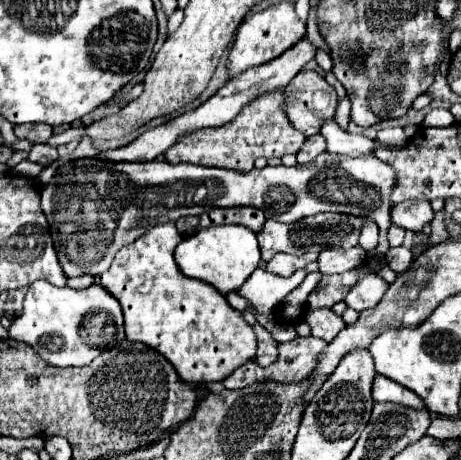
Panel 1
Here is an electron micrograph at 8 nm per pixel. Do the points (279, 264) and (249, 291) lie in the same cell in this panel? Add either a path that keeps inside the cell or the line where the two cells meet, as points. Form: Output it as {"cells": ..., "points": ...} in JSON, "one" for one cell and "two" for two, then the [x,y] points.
{"cells":"two","points":[[262,265],[263,268],[266,269],[266,271],[269,271],[274,275],[279,275],[280,277],[291,277],[298,269],[304,268]]}

